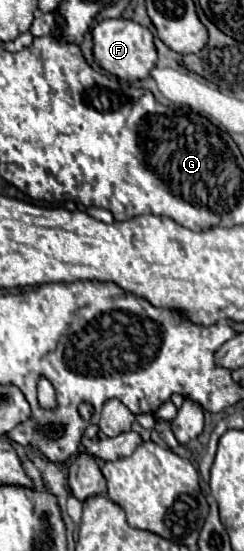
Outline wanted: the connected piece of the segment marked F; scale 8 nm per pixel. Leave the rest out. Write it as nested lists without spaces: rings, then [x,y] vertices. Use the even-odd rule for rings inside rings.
[[[127,18],[101,20],[91,30],[91,36],[93,36],[95,62],[103,70],[107,70],[109,74],[113,74],[121,80],[127,80],[127,82],[143,80],[143,78],[149,76],[149,70],[157,62],[157,50],[155,50],[155,44],[153,44],[153,34],[145,26],[141,26],[133,20],[127,20]]]

